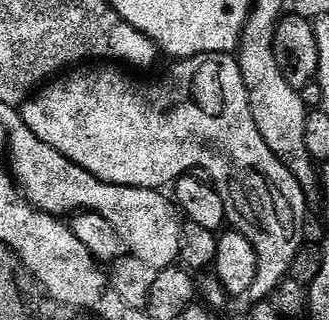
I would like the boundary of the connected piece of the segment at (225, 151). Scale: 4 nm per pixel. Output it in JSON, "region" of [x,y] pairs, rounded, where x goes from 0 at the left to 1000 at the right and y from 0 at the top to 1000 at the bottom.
{"region":[[[611,166],[593,178],[559,178],[532,188],[520,203],[529,206],[471,266],[404,266],[359,219],[368,216],[359,209],[334,209],[347,216],[328,216],[286,203],[231,216],[198,231],[185,247],[161,250],[122,281],[112,281],[64,331],[61,350],[67,369],[85,388],[88,406],[116,434],[131,438],[152,459],[167,459],[170,472],[182,472],[213,506],[255,522],[261,534],[280,547],[292,547],[307,566],[340,572],[343,578],[383,578],[426,584],[429,591],[477,591],[492,597],[508,584],[526,581],[535,547],[574,544],[602,516],[608,522],[632,522],[632,534],[644,547],[650,591],[675,613],[687,638],[687,684],[696,713],[714,728],[742,734],[742,747],[754,747],[754,759],[766,759],[766,784],[778,784],[778,884],[766,884],[760,916],[772,928],[769,938],[775,944],[805,941],[851,881],[878,869],[881,834],[900,809],[909,781],[921,775],[918,700],[930,691],[930,628],[936,628],[936,606],[924,600],[915,575],[891,553],[891,541],[878,531],[875,516],[824,472],[815,447],[802,447],[802,434],[790,422],[790,406],[778,397],[778,372],[766,372],[766,334],[754,322],[754,272],[742,272],[742,234],[729,234],[720,175],[696,166]]]}

